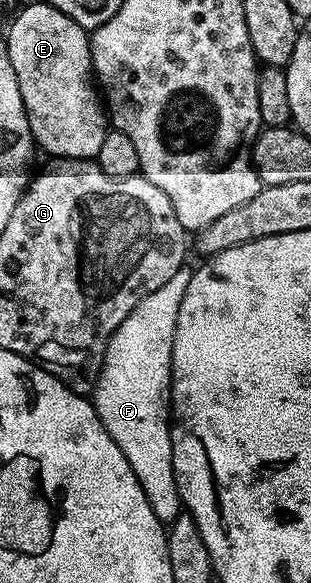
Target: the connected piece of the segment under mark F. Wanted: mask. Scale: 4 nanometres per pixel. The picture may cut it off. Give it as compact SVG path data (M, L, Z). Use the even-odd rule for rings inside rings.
M182 267L158 291L146 295L108 341L104 365L94 385L94 404L108 433L130 463L154 515L168 523L182 509L172 466L172 344L178 307L193 270Z

